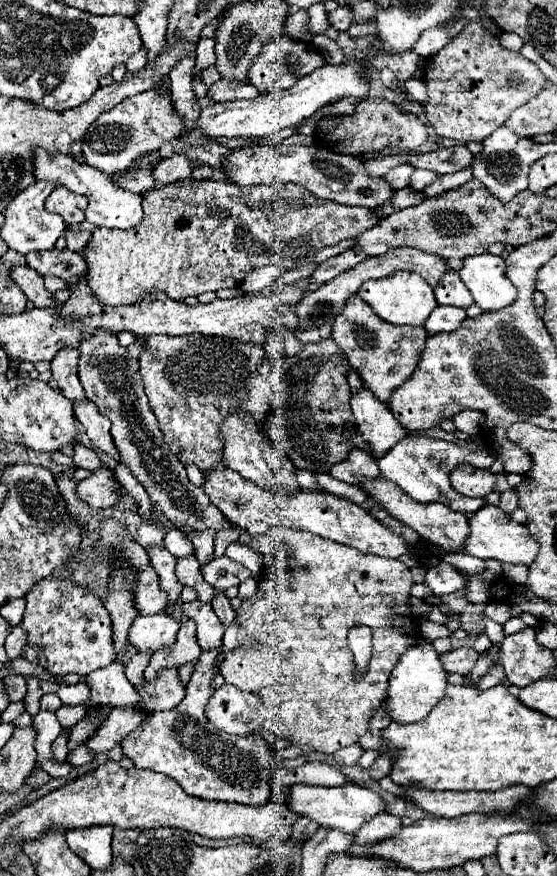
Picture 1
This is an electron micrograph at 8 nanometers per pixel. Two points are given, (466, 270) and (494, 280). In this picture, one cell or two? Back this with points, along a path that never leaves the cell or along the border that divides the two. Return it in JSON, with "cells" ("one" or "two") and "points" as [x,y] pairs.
{"cells":"one","points":[[480,273]]}

